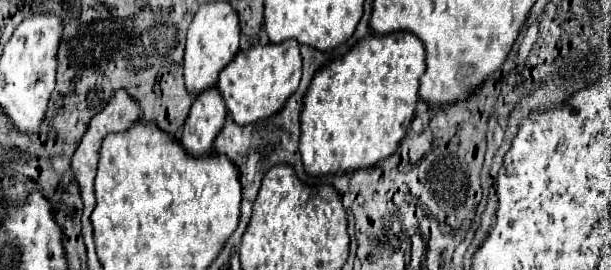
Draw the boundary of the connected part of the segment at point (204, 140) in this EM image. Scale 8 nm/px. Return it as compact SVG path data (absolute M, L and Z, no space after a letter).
M215 88L199 94L191 106L187 124L183 126L183 134L179 140L183 150L191 156L209 154L215 136L221 132L225 124L225 118L227 108L221 94Z

